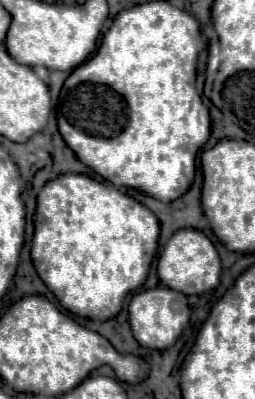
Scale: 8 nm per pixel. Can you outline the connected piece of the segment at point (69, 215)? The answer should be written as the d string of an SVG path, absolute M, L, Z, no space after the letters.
M61 174L37 194L33 266L71 314L95 320L115 318L125 296L145 282L157 242L155 214L113 184L83 174Z

